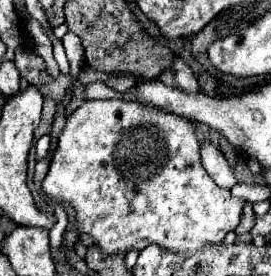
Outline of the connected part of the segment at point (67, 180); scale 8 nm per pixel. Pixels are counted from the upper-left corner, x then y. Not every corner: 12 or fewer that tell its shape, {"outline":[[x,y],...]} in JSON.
{"outline":[[86,101],[42,189],[104,253],[222,243],[220,189],[174,113]]}

